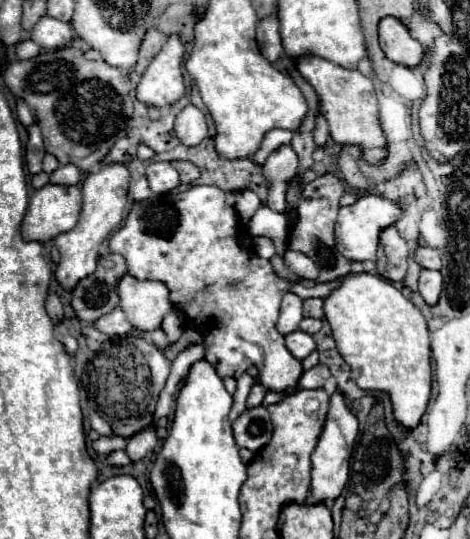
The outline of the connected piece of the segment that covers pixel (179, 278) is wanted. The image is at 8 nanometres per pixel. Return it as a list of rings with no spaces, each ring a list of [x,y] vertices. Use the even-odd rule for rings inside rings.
[[[190,186],[186,192],[178,192],[174,196],[164,196],[164,198],[156,198],[156,200],[146,200],[146,202],[136,202],[124,222],[124,226],[110,238],[110,252],[116,252],[116,254],[122,254],[126,258],[126,264],[128,264],[128,274],[132,274],[134,278],[140,278],[140,280],[160,280],[168,286],[170,294],[172,294],[172,304],[184,312],[184,316],[194,322],[198,326],[198,330],[202,332],[204,336],[204,348],[206,348],[206,356],[208,362],[212,362],[218,370],[218,374],[222,378],[232,377],[239,378],[248,368],[248,366],[256,366],[258,368],[258,378],[260,382],[268,388],[268,390],[288,390],[288,392],[294,392],[298,388],[298,378],[302,374],[302,364],[300,360],[296,360],[284,346],[284,336],[276,330],[276,320],[278,320],[278,308],[280,308],[280,300],[282,296],[286,294],[286,290],[290,288],[290,282],[288,280],[282,280],[274,274],[272,266],[268,260],[262,260],[260,256],[256,256],[256,252],[252,248],[246,248],[242,246],[238,240],[236,240],[236,228],[238,226],[238,214],[232,206],[226,204],[224,200],[224,192],[218,188],[218,186]]]

